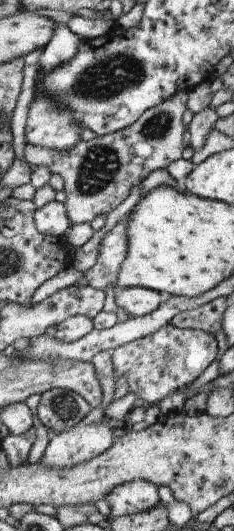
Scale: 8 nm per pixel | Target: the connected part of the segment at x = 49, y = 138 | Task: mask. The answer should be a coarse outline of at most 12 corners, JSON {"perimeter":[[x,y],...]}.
{"perimeter":[[36,95],[26,143],[67,151],[82,126],[55,100]]}

